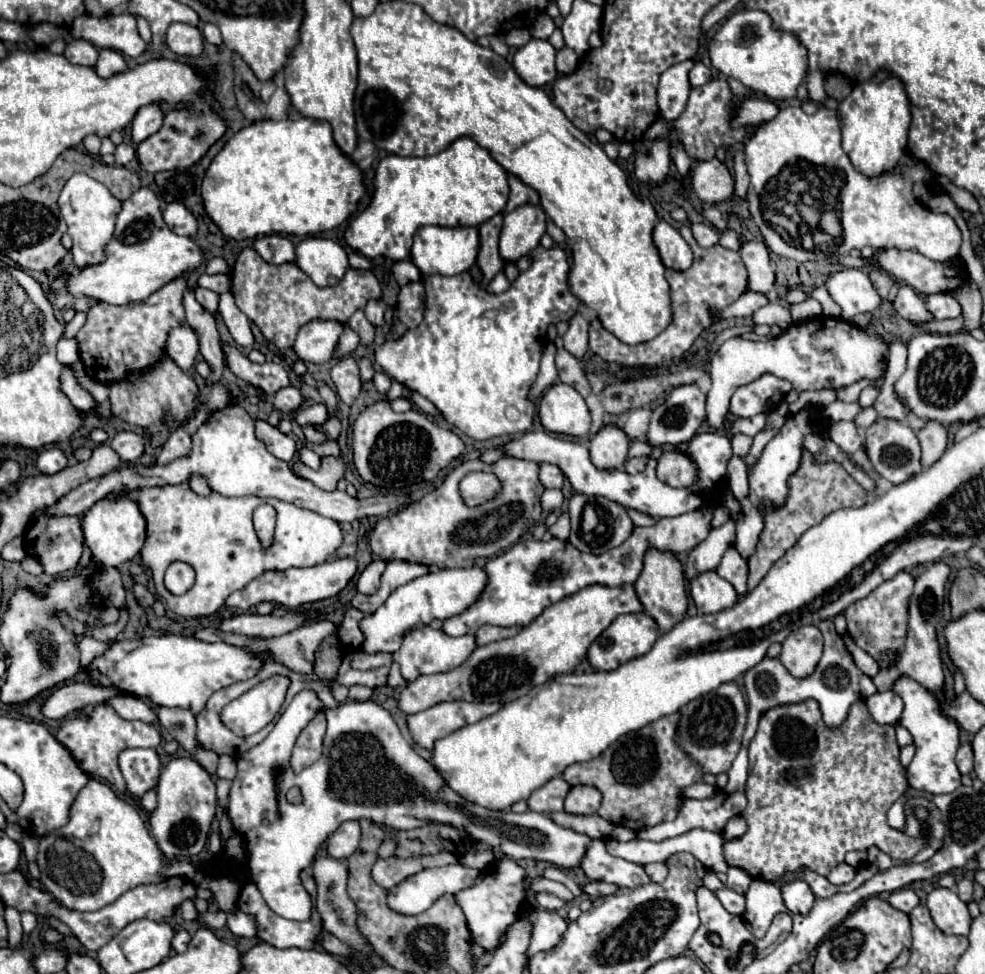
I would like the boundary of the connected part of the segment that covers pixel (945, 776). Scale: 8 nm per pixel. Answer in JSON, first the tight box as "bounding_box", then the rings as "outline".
{"bounding_box":[893,676,961,794],"outline":[[[901,676],[893,690],[903,698],[905,708],[899,724],[907,728],[913,736],[915,756],[907,768],[907,780],[915,790],[923,790],[929,794],[949,794],[961,786],[961,774],[955,766],[955,752],[959,748],[959,728],[957,724],[941,714],[939,702],[913,678]]]}

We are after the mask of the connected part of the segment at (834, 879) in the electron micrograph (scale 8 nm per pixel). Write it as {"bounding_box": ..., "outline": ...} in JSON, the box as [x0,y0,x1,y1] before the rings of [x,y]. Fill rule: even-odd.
{"bounding_box":[827,864,855,884],"outline":[[[837,864],[831,872],[829,872],[829,876],[827,876],[827,880],[831,882],[831,884],[847,884],[847,882],[851,882],[855,878],[855,870],[849,866],[849,864]]]}

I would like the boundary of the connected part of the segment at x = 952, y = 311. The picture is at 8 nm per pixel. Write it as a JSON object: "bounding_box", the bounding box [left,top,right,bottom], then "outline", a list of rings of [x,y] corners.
{"bounding_box":[925,294,961,320],"outline":[[[929,294],[929,296],[925,296],[925,308],[929,308],[933,318],[937,318],[937,320],[961,316],[961,306],[951,294]]]}

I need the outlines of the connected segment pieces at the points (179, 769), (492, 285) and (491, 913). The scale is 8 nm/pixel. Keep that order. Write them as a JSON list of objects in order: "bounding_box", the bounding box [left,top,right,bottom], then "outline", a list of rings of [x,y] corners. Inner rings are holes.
[{"bounding_box":[149,756,217,860],"outline":[[[187,756],[173,758],[163,770],[157,786],[157,810],[149,816],[151,834],[167,860],[197,856],[207,842],[211,820],[215,816],[217,798],[213,778]]]},{"bounding_box":[485,272,509,294],"outline":[[[499,272],[499,274],[485,286],[485,290],[487,290],[487,292],[493,292],[493,294],[501,294],[501,292],[505,292],[507,288],[509,288],[509,282],[507,282],[507,278],[505,278],[503,272]]]},{"bounding_box":[455,858,527,952],"outline":[[[503,858],[481,880],[481,884],[475,884],[473,888],[465,888],[465,890],[457,892],[455,898],[457,898],[457,904],[463,908],[463,912],[467,916],[467,924],[469,924],[473,942],[483,946],[487,952],[493,952],[497,948],[497,940],[503,934],[503,930],[509,924],[513,924],[515,918],[519,916],[517,912],[521,912],[521,908],[525,904],[525,898],[527,898],[525,880],[527,880],[525,868],[519,866],[511,858]]]}]

